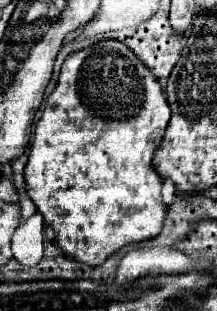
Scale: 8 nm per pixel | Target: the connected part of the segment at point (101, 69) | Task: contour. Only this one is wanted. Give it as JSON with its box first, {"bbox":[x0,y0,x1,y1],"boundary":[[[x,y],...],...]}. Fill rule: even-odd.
{"bbox":[24,39,170,265],"boundary":[[[104,39],[66,57],[56,89],[46,99],[44,113],[36,125],[24,179],[30,199],[42,213],[44,223],[54,227],[56,245],[68,259],[102,265],[124,245],[160,233],[166,207],[160,195],[162,177],[154,171],[152,157],[168,121],[170,105],[158,79],[122,41]]]}

